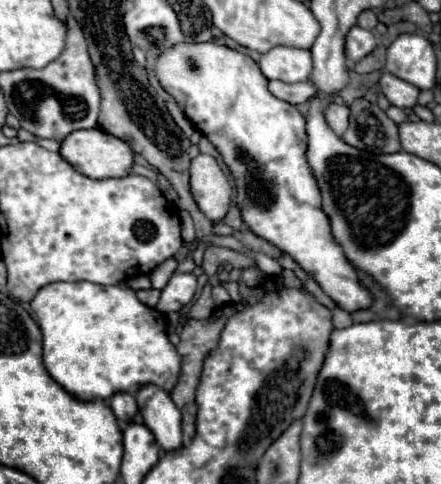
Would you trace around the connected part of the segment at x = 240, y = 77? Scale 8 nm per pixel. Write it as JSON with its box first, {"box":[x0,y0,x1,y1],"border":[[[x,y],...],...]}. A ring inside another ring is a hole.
{"box":[156,42,372,312],"border":[[[180,42],[172,48],[164,50],[156,58],[156,78],[160,86],[178,102],[184,110],[186,118],[198,128],[220,152],[224,164],[228,166],[234,184],[236,184],[236,206],[240,210],[246,226],[260,238],[268,240],[276,248],[280,248],[346,312],[356,312],[368,308],[372,304],[370,292],[364,290],[358,282],[356,270],[350,268],[346,256],[342,256],[342,248],[334,244],[330,236],[330,222],[322,212],[322,198],[318,192],[318,184],[310,166],[306,164],[306,120],[298,112],[296,106],[278,100],[270,94],[266,86],[266,78],[260,72],[258,64],[224,44],[210,42]]]}

